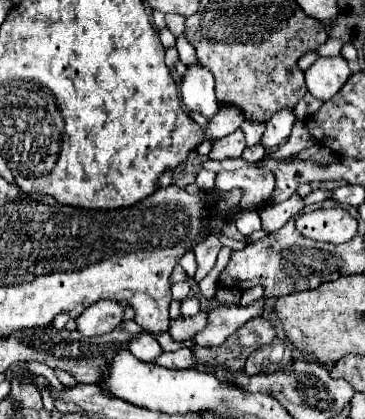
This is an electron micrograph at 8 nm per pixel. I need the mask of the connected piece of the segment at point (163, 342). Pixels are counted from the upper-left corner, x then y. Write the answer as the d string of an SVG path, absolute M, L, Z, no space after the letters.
M164 332L164 334L160 334L160 336L154 336L158 342L160 342L160 346L162 346L162 350L170 350L170 352L174 352L174 350L178 350L178 348L182 348L182 346L194 346L194 342L174 342L172 338L170 338L170 334L168 332Z

